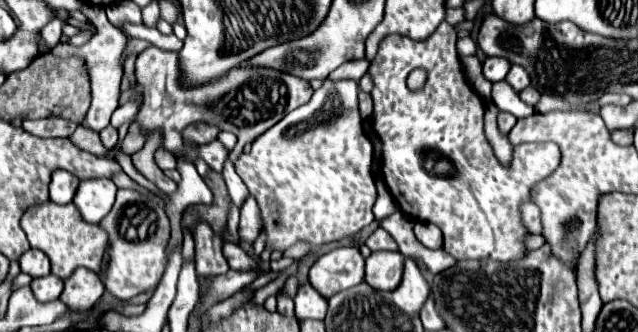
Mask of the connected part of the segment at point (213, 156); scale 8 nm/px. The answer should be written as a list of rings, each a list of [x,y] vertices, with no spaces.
[[[216,139],[216,141],[208,143],[208,145],[198,145],[196,149],[194,149],[194,147],[190,147],[190,149],[182,149],[180,155],[188,157],[190,161],[194,161],[194,157],[200,155],[200,157],[202,157],[214,171],[222,171],[224,161],[226,161],[226,157],[228,157],[228,149]]]

